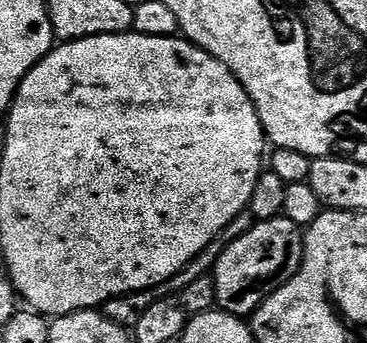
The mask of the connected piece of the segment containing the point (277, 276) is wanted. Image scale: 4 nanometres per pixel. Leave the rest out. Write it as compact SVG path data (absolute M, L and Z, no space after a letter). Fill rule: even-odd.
M283 215L259 221L248 232L229 242L212 270L217 308L234 317L249 318L268 295L296 276L302 262L303 240L303 230Z

